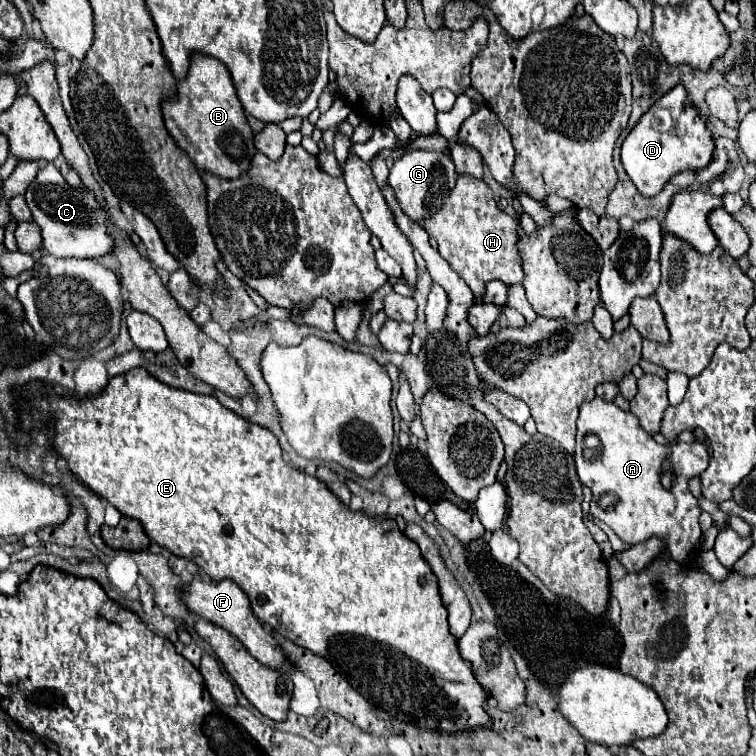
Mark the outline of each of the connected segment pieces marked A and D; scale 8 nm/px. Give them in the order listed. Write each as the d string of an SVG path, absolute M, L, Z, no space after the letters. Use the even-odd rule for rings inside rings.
M596 396L580 404L574 458L580 482L592 490L590 512L596 520L606 522L618 538L628 544L638 544L652 536L660 536L676 562L684 562L694 548L700 546L702 532L698 516L702 510L688 490L688 480L708 466L708 450L704 444L658 444L632 412L624 412L614 402ZM664 460L670 460L676 474L676 484L670 488L660 484Z
M676 84L664 98L642 116L642 120L630 130L622 144L622 164L630 180L636 184L642 196L656 196L664 184L678 172L692 168L700 170L712 160L714 140L706 122L700 118L694 104L688 100L686 88Z

